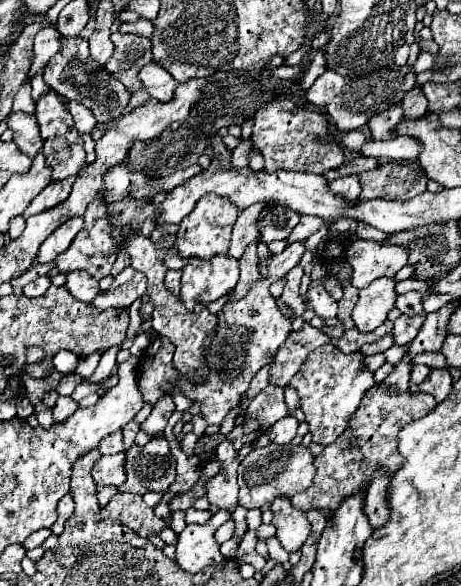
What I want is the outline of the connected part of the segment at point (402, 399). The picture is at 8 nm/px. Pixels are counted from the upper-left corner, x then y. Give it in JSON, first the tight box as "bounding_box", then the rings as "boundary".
{"bounding_box":[292,385,438,519],"boundary":[[[384,385],[372,387],[362,399],[354,417],[350,417],[350,425],[346,427],[342,437],[332,445],[324,447],[320,455],[314,455],[314,467],[316,467],[314,481],[310,489],[298,493],[292,499],[292,505],[304,513],[318,509],[328,519],[334,517],[334,509],[338,509],[342,497],[350,497],[350,493],[358,493],[362,485],[370,485],[376,469],[384,469],[388,477],[394,477],[394,473],[402,467],[402,455],[398,453],[398,441],[396,441],[398,431],[404,425],[434,411],[436,405],[438,403],[434,401],[434,397],[426,393],[406,391],[390,395],[388,387]]]}

